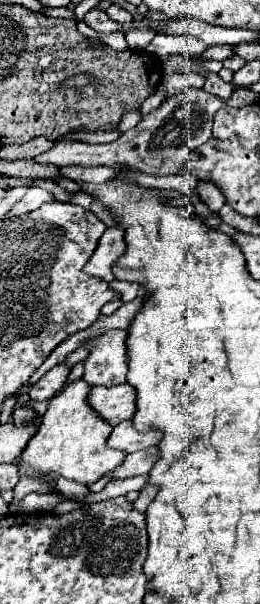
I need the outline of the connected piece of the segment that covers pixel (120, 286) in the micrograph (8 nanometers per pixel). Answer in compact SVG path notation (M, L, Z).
M113 280L113 282L110 282L109 286L121 294L121 300L123 300L123 302L133 300L135 296L141 294L141 286L135 284L135 282Z

